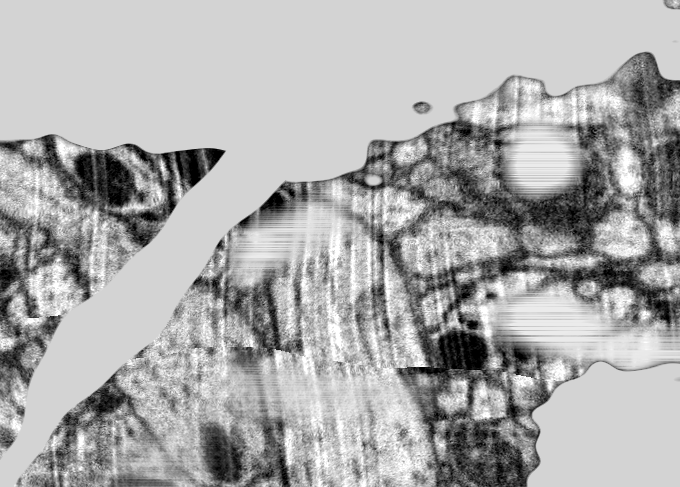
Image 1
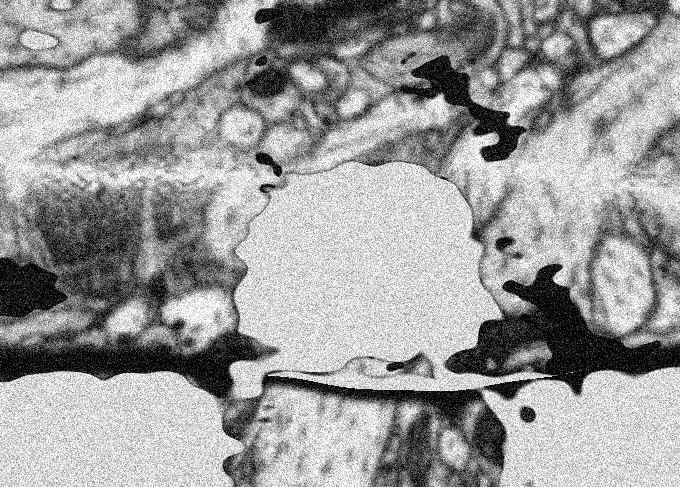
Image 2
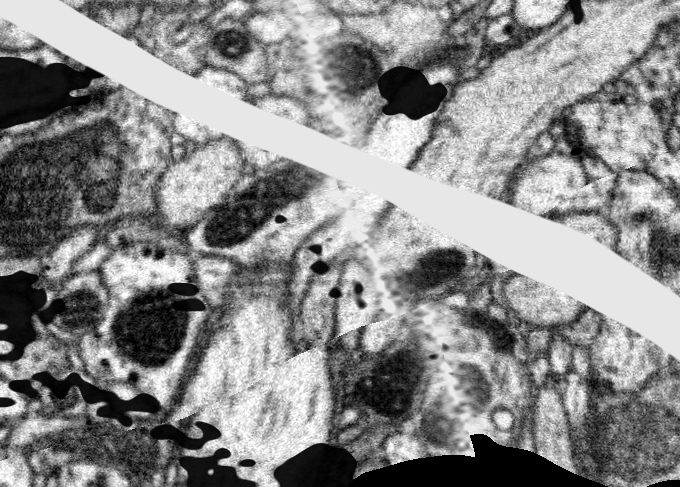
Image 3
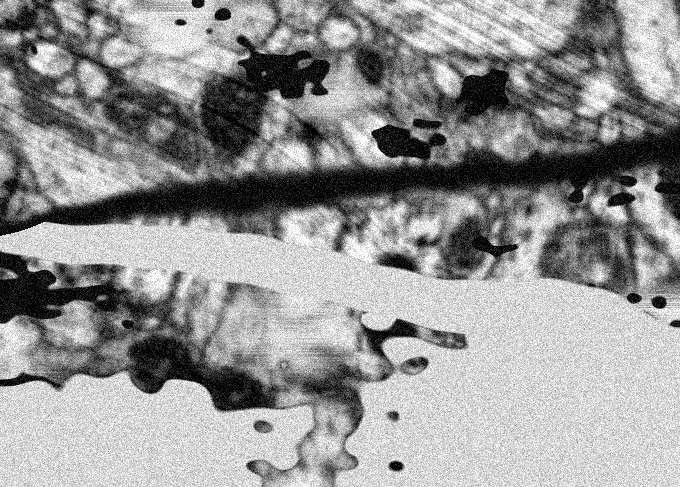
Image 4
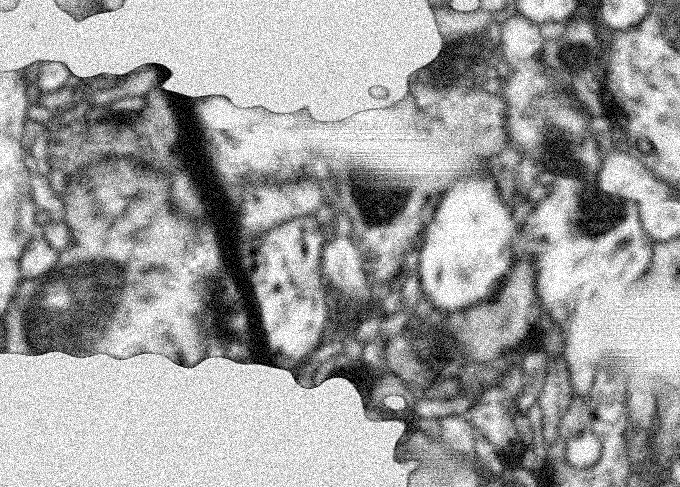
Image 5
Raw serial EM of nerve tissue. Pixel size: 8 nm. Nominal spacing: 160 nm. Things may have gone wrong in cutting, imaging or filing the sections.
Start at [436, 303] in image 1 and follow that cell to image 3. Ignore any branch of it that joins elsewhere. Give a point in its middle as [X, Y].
[214, 272]

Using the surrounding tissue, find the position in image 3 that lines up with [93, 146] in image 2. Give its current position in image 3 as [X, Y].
[60, 125]

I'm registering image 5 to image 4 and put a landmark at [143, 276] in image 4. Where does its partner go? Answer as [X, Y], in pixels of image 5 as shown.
[467, 251]

